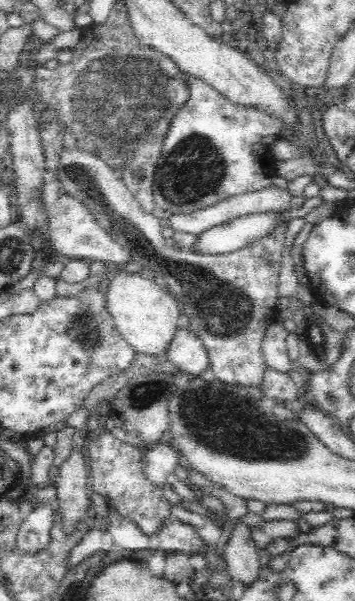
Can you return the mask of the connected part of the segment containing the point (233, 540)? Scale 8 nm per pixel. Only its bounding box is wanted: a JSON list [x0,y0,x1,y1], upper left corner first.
[222,519,262,585]

